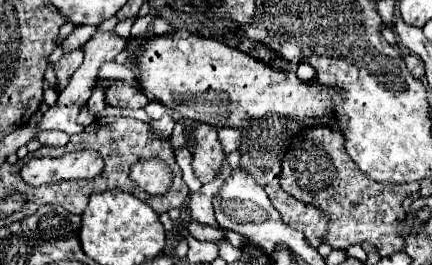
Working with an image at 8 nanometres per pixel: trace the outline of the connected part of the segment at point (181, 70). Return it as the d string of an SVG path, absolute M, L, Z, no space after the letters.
M174 31L148 39L142 51L136 53L134 63L140 71L140 87L150 99L162 101L168 109L178 111L186 119L240 129L242 143L238 151L244 171L248 171L248 175L264 187L284 223L302 231L308 245L314 249L322 245L328 233L326 213L288 195L280 185L280 173L282 159L288 151L288 143L294 139L294 133L314 125L330 127L334 123L334 101L336 97L344 99L344 91L340 87L322 87L316 79L300 81L290 69L276 69L248 53L190 31Z

